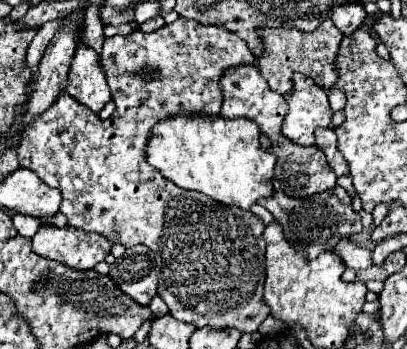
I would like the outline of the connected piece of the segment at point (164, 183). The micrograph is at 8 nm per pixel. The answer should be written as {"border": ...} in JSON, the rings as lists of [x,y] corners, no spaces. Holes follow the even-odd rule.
{"border":[[[179,17],[175,23],[165,25],[153,33],[143,33],[141,29],[135,29],[127,37],[115,35],[105,39],[101,61],[112,100],[117,105],[109,121],[101,121],[97,115],[93,115],[93,111],[77,105],[77,101],[73,101],[63,91],[55,105],[41,113],[41,117],[37,117],[37,121],[25,131],[17,149],[21,167],[31,169],[43,179],[43,183],[61,191],[61,213],[67,217],[69,225],[89,233],[99,233],[111,243],[121,243],[125,247],[147,245],[155,253],[157,261],[157,293],[167,303],[169,313],[175,319],[183,323],[193,323],[199,329],[235,327],[241,333],[255,333],[269,315],[269,305],[263,301],[263,221],[251,211],[221,205],[215,199],[209,199],[207,195],[197,191],[179,189],[163,175],[157,175],[157,169],[153,169],[145,161],[143,151],[151,127],[171,115],[219,115],[223,99],[219,75],[233,65],[255,63],[253,53],[249,53],[245,41],[241,41],[227,29],[221,29],[217,25],[201,25]],[[143,67],[155,67],[157,79],[141,81],[137,73]]]}

